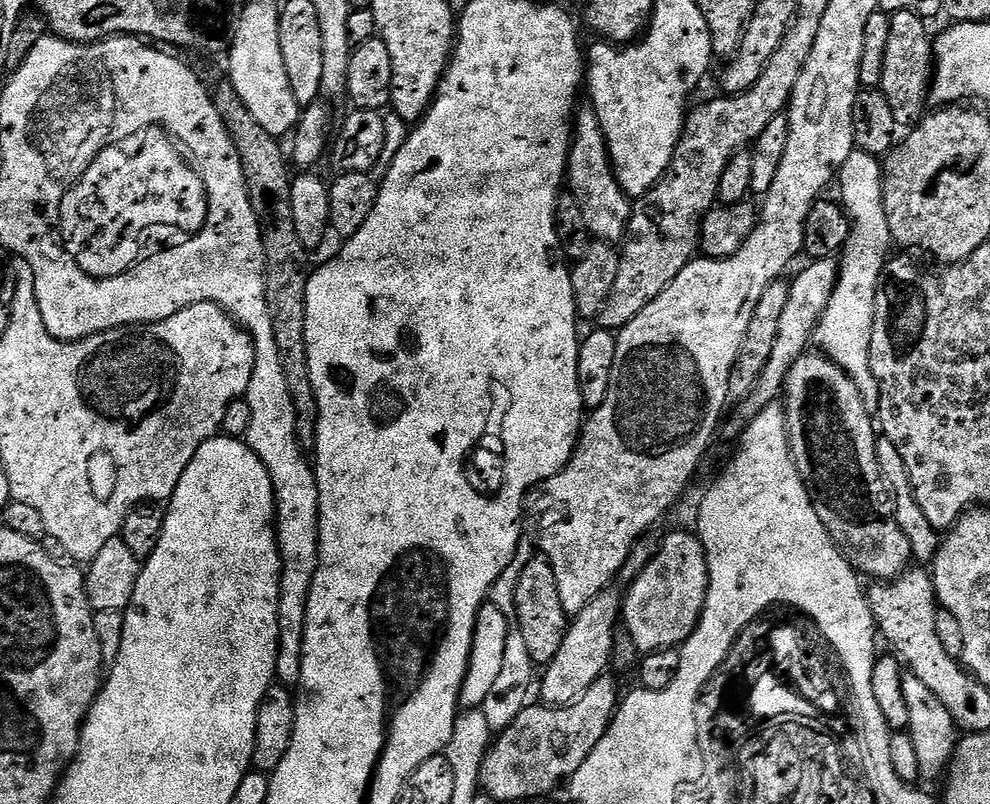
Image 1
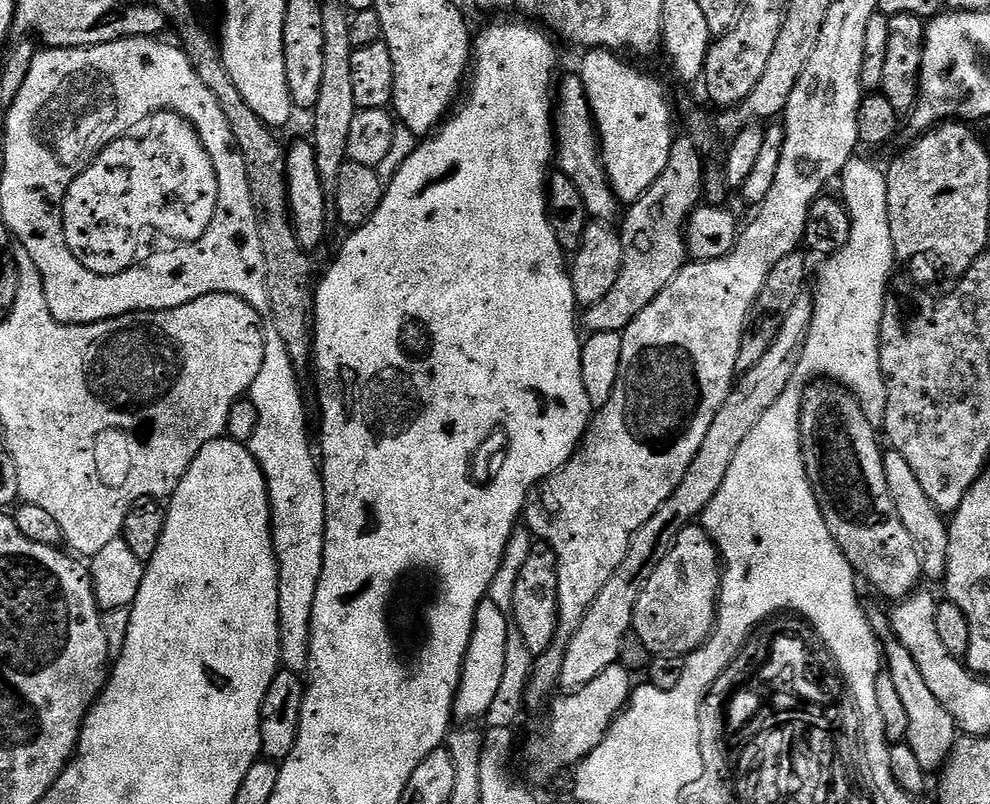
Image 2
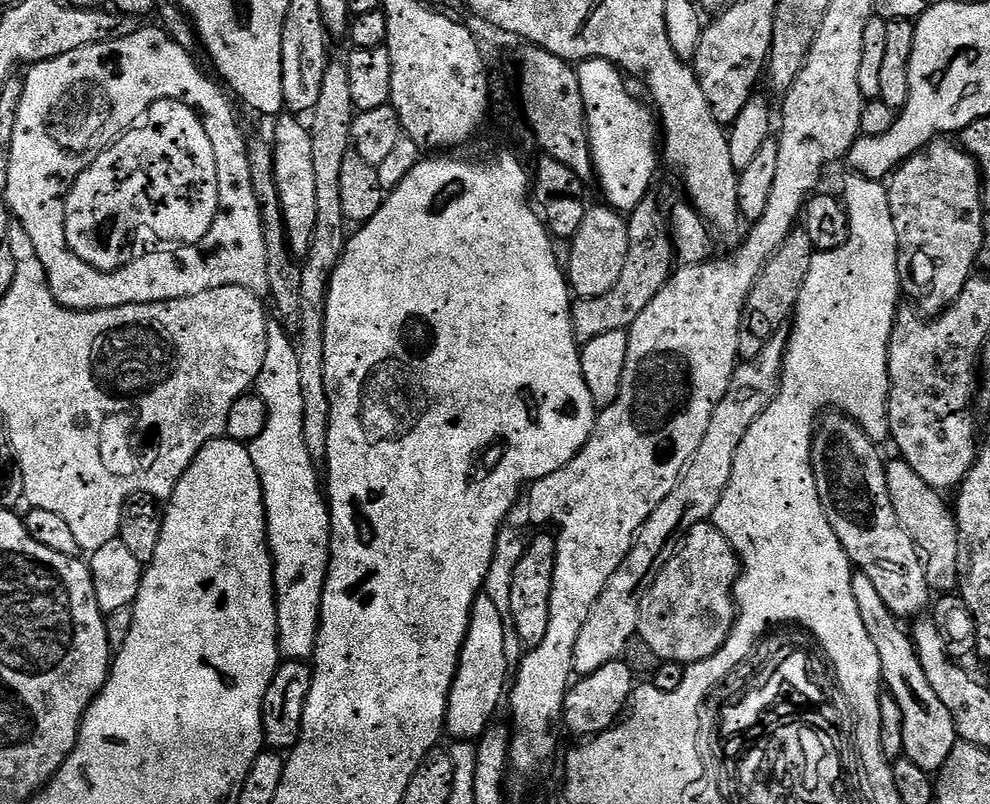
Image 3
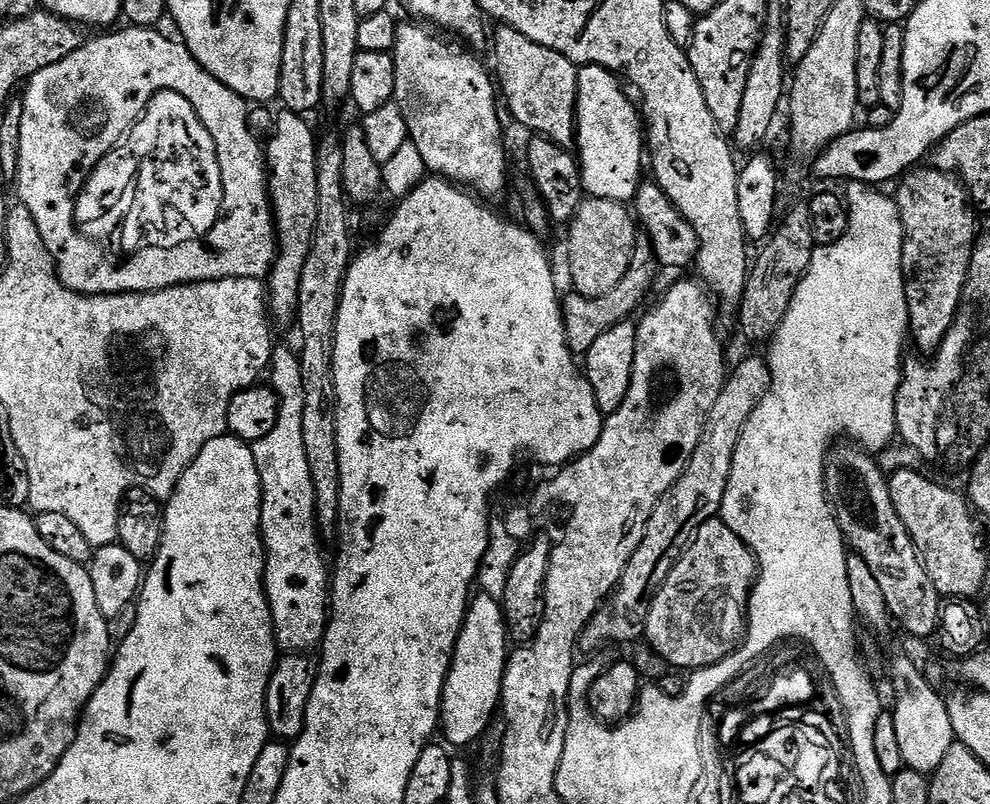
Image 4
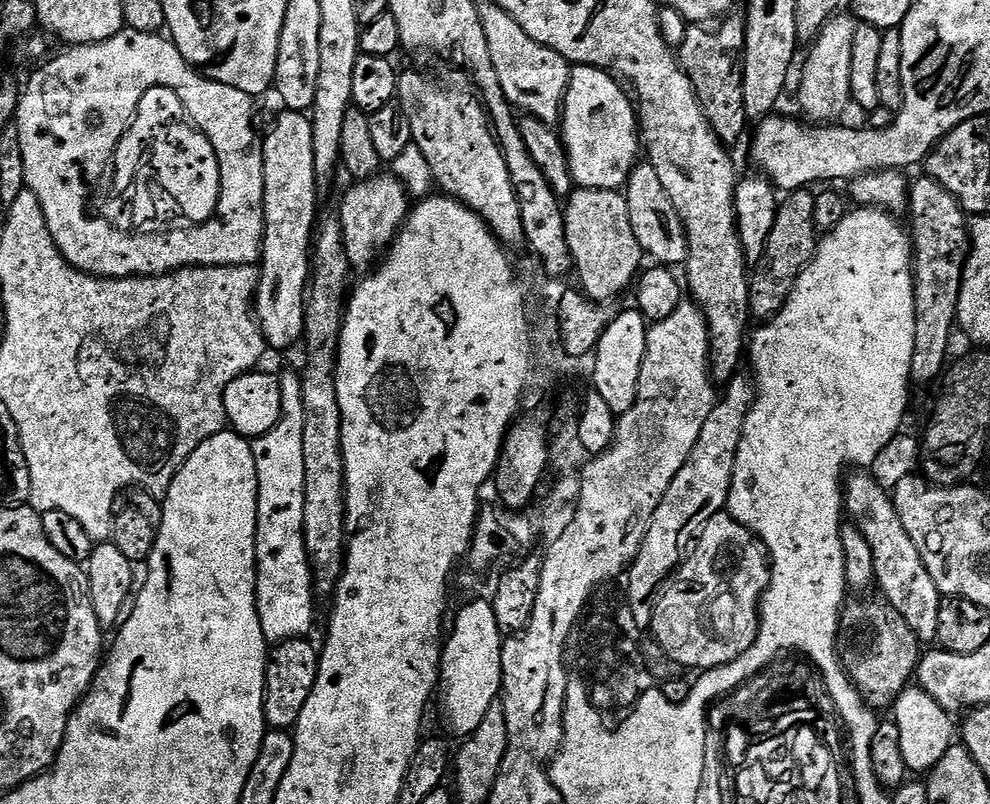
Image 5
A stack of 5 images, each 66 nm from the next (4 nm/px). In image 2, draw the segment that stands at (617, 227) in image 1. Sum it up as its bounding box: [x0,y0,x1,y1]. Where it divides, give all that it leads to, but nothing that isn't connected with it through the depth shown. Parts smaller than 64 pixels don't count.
[554,74,622,222]

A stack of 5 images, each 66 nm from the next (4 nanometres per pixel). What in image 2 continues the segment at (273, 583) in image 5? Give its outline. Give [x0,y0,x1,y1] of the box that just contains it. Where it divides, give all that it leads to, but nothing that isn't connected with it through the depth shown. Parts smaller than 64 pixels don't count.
[246,332,326,674]

